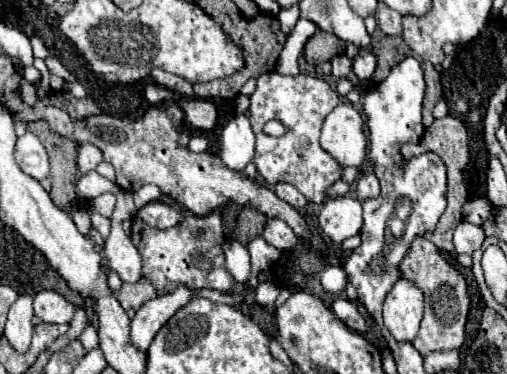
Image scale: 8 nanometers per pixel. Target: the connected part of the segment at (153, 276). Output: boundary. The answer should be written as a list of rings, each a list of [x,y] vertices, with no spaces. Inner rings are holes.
[[[209,212],[207,216],[185,214],[183,220],[167,230],[151,228],[143,222],[133,226],[131,240],[143,258],[143,276],[149,284],[159,292],[159,296],[173,292],[177,286],[185,284],[189,288],[209,288],[229,294],[235,280],[225,268],[225,254],[223,254],[223,222],[221,212]],[[197,230],[201,230],[201,238],[197,238]]]

